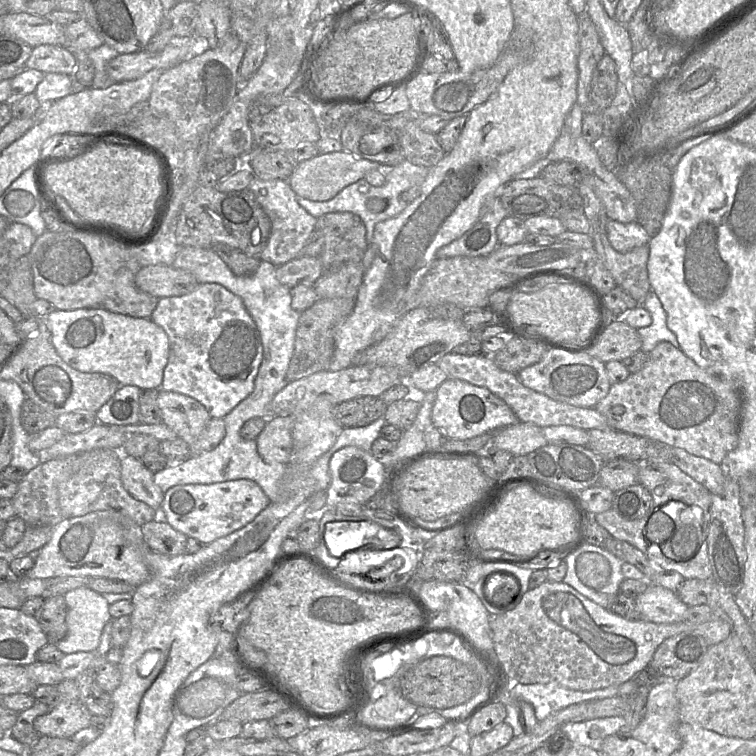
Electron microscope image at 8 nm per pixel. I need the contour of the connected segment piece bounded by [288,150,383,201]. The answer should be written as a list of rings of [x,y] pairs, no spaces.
[[[346,150],[331,153],[319,153],[315,157],[295,164],[288,183],[297,197],[311,201],[328,201],[334,198],[346,186],[365,178],[371,170],[383,170],[382,164],[355,157]]]

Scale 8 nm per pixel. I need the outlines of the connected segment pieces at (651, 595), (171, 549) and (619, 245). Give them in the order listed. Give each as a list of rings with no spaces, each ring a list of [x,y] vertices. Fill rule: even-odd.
[[[649,584],[644,593],[635,598],[640,619],[656,624],[686,621],[688,606],[676,592],[656,584]]]
[[[163,518],[145,523],[141,526],[143,539],[147,547],[167,556],[185,554],[188,537],[174,529]]]
[[[608,220],[607,236],[611,246],[620,253],[627,253],[635,248],[647,245],[651,239],[637,221],[621,223]]]

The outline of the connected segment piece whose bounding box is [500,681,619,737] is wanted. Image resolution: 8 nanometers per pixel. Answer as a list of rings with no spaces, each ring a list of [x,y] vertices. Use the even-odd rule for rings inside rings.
[[[552,681],[548,683],[522,684],[510,682],[507,695],[501,701],[506,706],[505,722],[513,728],[515,737],[524,734],[520,722],[518,702],[530,703],[537,720],[543,721],[553,712],[581,702],[602,700],[618,694],[618,686],[609,686],[592,691],[578,691],[566,688]]]

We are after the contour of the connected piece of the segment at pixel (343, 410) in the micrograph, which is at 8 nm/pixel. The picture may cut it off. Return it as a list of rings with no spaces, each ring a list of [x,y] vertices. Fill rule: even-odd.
[[[362,396],[333,408],[333,416],[342,428],[364,427],[383,417],[386,404],[379,397]]]

